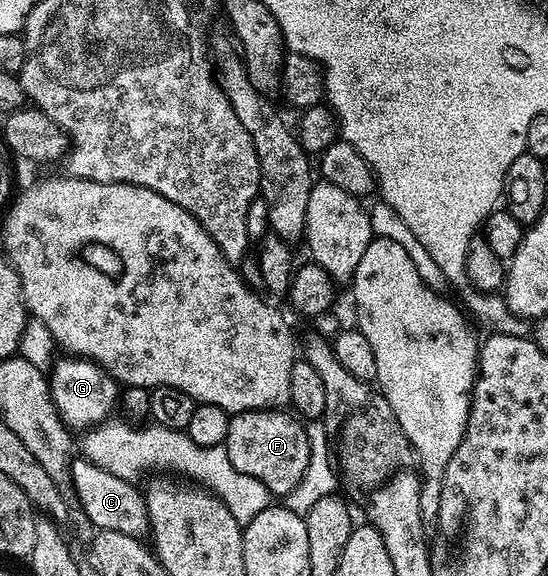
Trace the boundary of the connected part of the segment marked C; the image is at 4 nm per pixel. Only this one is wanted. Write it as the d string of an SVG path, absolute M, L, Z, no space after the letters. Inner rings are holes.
M84 459L74 460L71 467L73 495L80 512L87 515L94 530L123 531L123 535L131 535L138 539L149 533L149 516L145 510L145 495L132 481L119 479L119 475L111 475L111 471L103 471L95 463Z

